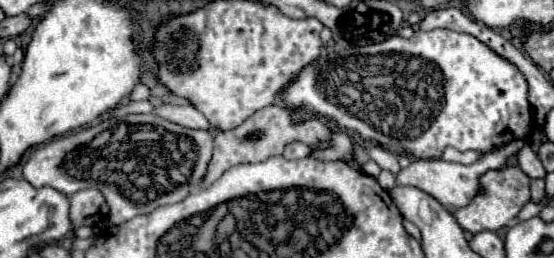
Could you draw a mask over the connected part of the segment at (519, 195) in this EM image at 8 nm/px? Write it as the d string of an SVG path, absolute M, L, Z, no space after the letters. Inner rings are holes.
M504 166L500 170L488 170L480 176L480 190L472 198L470 204L452 210L456 222L462 226L462 230L468 230L472 234L482 230L500 230L510 220L516 218L518 210L530 200L530 178L522 172L522 168L516 166Z

